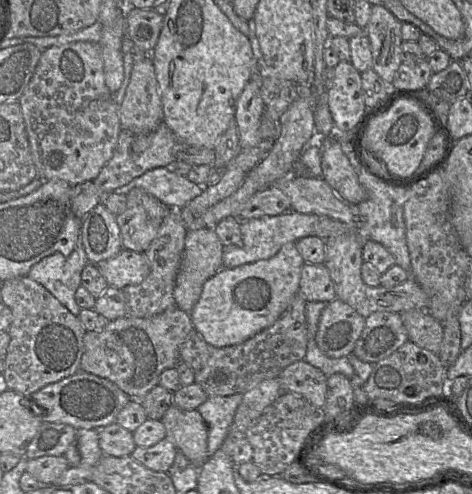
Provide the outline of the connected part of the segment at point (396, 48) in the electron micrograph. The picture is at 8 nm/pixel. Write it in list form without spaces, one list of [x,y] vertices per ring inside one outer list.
[[[372,5],[366,26],[372,53],[372,69],[388,84],[402,64],[402,22],[384,5]]]

